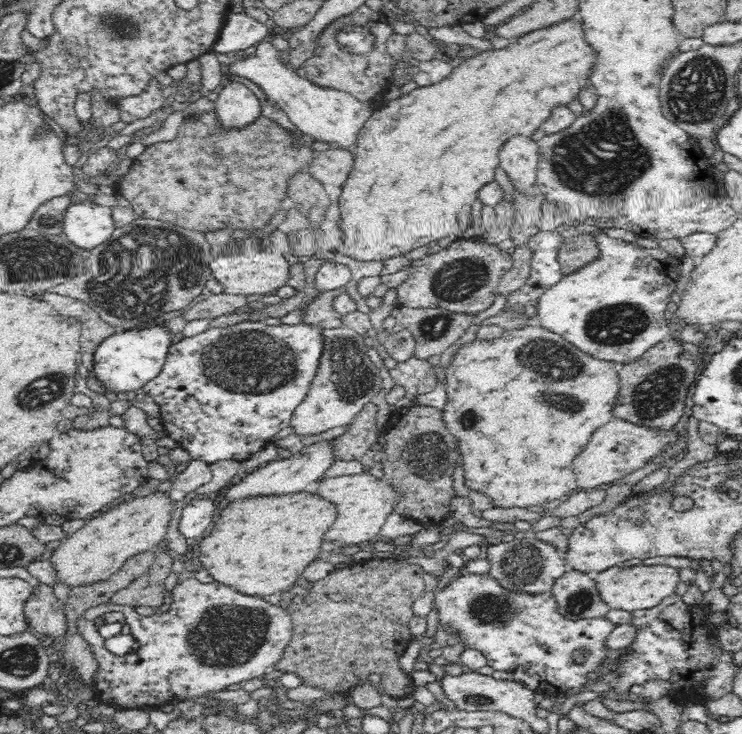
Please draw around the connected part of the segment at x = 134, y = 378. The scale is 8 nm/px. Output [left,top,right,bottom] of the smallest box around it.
[96,323,174,394]

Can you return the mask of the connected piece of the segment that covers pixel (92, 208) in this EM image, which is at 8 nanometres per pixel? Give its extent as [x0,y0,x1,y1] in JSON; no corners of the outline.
[63,199,116,250]

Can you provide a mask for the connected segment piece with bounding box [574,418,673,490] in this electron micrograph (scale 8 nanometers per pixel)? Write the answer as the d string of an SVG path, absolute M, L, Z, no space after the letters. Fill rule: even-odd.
M619 418L612 420L610 424L606 424L604 428L594 432L592 440L584 447L582 454L576 456L576 460L574 460L579 490L589 490L599 484L616 482L624 475L642 468L672 440L671 434L667 434L666 438L658 437L655 432L649 431L647 428L634 426Z

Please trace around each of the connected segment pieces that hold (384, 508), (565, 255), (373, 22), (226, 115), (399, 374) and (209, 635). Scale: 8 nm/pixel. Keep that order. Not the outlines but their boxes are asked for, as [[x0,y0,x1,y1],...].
[[318,472,406,544],[558,235,602,277],[302,3,397,103],[215,83,261,128],[389,355,435,394],[77,574,295,713]]

